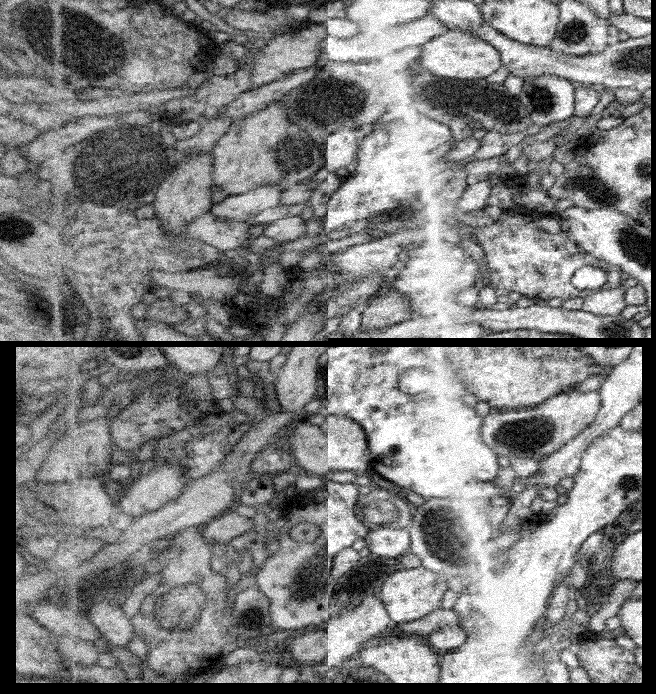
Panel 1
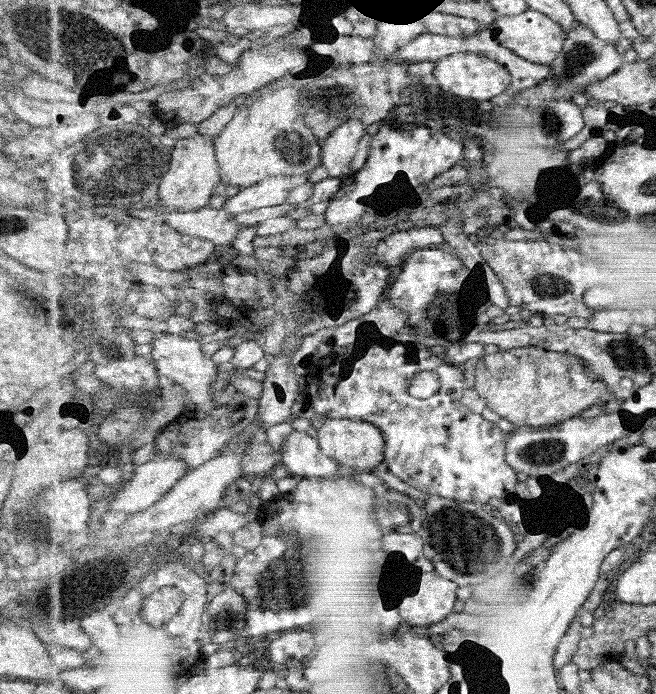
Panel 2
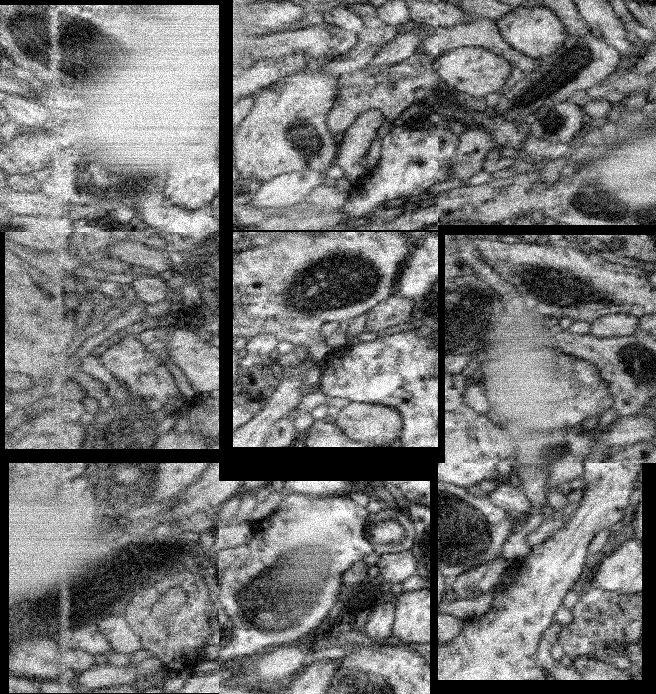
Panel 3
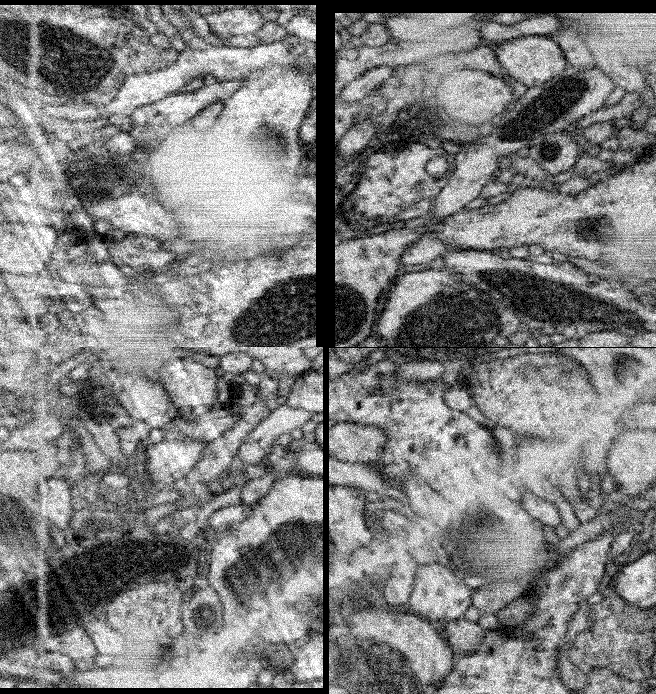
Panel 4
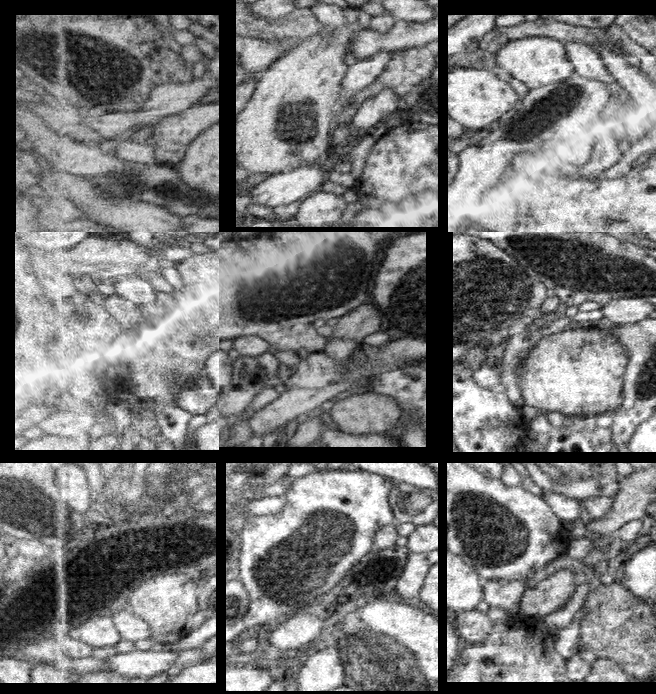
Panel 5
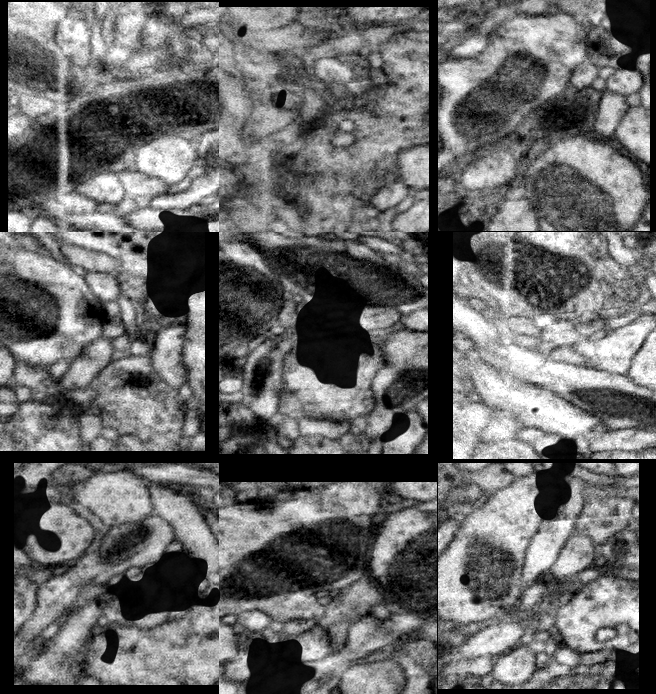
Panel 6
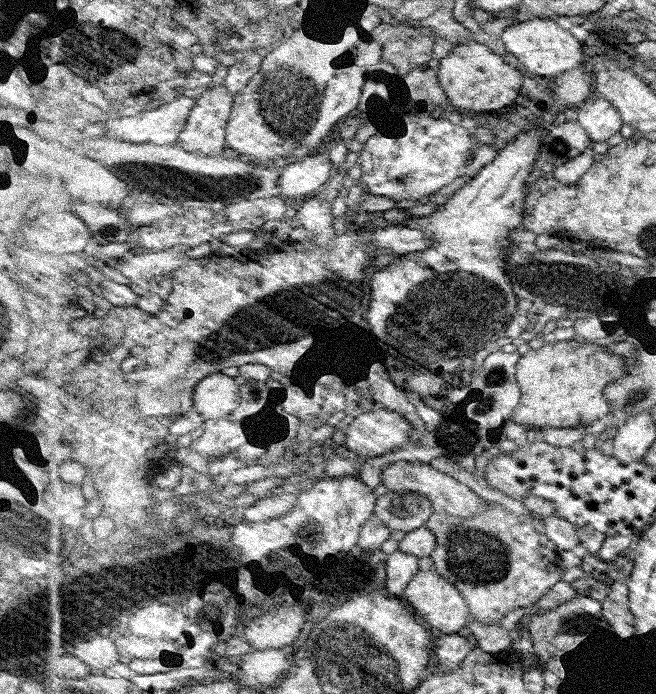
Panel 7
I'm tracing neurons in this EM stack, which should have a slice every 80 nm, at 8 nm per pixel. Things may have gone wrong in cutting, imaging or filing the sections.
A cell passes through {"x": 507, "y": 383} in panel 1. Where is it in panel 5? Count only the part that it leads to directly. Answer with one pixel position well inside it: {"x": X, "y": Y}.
{"x": 581, "y": 373}

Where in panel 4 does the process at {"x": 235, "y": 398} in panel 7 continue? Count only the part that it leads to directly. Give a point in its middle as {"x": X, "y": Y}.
{"x": 190, "y": 384}

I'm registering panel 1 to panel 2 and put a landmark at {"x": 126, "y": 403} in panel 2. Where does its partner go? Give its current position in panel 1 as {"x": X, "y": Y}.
{"x": 144, "y": 401}

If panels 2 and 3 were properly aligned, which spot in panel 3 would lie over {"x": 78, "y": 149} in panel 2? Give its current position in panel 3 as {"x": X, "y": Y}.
{"x": 78, "y": 154}

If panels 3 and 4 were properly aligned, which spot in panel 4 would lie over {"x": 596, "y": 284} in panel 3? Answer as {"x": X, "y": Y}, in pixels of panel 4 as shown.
{"x": 587, "y": 299}

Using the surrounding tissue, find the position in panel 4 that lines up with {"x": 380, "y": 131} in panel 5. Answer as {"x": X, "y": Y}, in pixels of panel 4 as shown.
{"x": 371, "y": 149}

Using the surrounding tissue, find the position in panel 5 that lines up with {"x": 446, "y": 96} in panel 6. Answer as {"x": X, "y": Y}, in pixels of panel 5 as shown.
{"x": 250, "y": 552}

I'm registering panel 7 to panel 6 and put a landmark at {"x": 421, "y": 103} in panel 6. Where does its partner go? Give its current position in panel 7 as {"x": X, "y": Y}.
{"x": 211, "y": 328}

